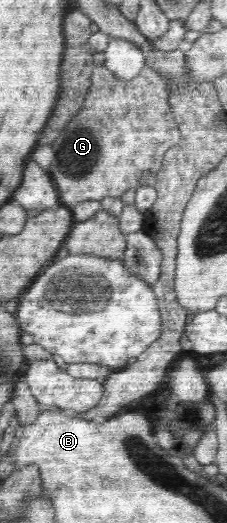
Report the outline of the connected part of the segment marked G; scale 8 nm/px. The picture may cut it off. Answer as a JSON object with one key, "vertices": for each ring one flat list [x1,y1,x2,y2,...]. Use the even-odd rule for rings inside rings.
{"vertices":[[105,65,94,66,91,72,91,87,82,105,82,109,64,127,58,139,51,147,56,156,49,169,55,187,60,194,59,203,71,210,76,203,84,201,101,201,106,197,122,198,126,191,136,191,141,187,141,178,145,174,157,175,162,168,162,159,170,149,180,141,181,133,175,121,169,104,172,93,170,81,163,78,152,67,145,67,134,79,122,81]]}

